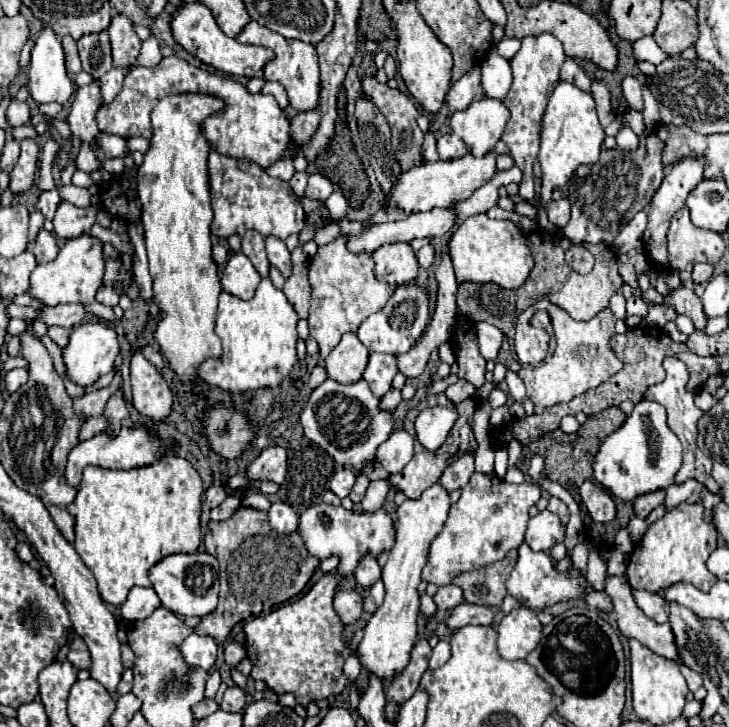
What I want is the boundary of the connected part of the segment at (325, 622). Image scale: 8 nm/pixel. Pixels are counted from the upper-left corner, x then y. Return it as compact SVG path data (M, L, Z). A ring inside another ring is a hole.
M325 574L301 598L275 608L267 616L257 616L245 622L245 648L247 658L253 664L253 680L263 680L277 694L295 694L297 704L301 706L343 692L347 686L343 662L351 650L345 644L343 624L333 610L335 588L335 576Z

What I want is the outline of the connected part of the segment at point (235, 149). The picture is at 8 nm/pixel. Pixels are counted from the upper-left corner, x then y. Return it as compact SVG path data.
M173 54L163 58L153 68L129 66L121 92L115 96L111 104L101 104L97 110L99 130L123 138L133 138L133 136L151 138L151 110L155 108L155 104L167 94L183 94L183 92L199 92L223 100L225 108L221 112L207 116L201 122L201 132L215 152L231 158L257 162L259 166L267 168L279 158L283 158L283 152L291 146L289 120L279 108L279 104L275 104L275 98L271 94L261 94L261 92L251 94L243 84L201 70L199 66L193 66L187 60Z

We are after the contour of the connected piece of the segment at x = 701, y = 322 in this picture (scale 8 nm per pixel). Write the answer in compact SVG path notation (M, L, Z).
M681 286L681 288L673 290L671 296L669 296L669 302L675 306L677 314L685 314L685 316L689 316L689 318L693 320L695 328L699 328L699 330L705 328L705 324L707 324L707 316L705 316L705 312L703 312L701 298L699 298L691 288Z

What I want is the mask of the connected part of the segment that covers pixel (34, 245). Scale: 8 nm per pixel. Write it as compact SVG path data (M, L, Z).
M41 228L39 234L37 234L37 238L35 240L29 240L27 250L35 254L35 258L37 258L39 264L49 262L49 260L55 260L57 258L57 252L59 252L57 236L53 232L47 232L45 228Z

